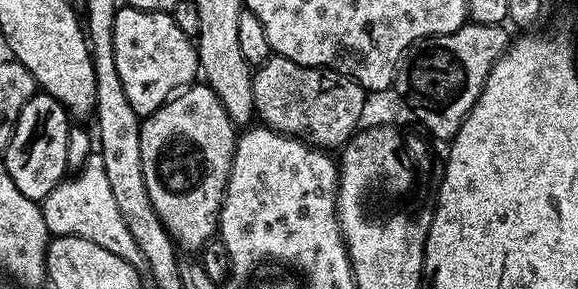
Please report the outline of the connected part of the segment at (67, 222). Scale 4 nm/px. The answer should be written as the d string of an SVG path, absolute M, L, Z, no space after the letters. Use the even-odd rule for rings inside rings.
M91 153L81 168L58 183L48 197L40 200L40 206L51 236L84 237L84 241L92 241L92 245L100 245L100 249L108 249L108 253L116 253L116 257L129 263L137 264L142 259L136 237L132 237L128 225L124 225L120 205L116 205L116 193L112 193L101 154Z

